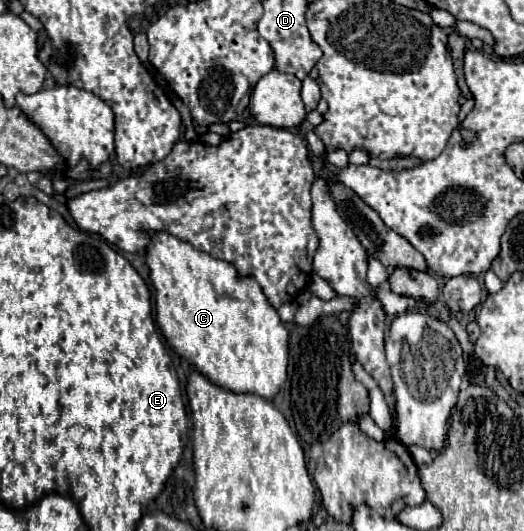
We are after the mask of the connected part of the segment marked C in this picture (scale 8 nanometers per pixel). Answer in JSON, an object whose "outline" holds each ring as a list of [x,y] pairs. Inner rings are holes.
{"outline":[[[162,230],[150,232],[144,254],[156,296],[156,320],[170,346],[214,384],[232,392],[252,392],[274,398],[286,382],[288,330],[280,322],[276,308],[268,304],[260,284],[248,276],[240,278],[230,262],[216,260],[208,252],[200,252],[192,244]]]}

